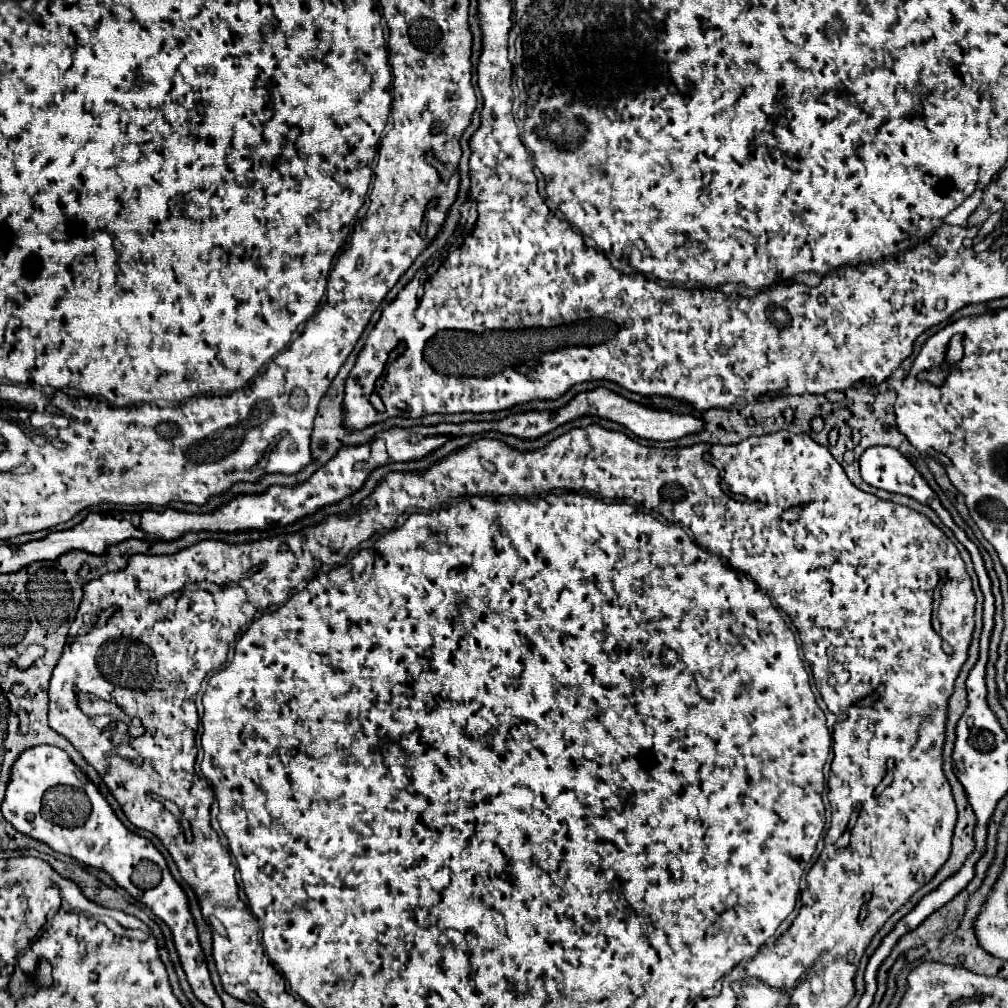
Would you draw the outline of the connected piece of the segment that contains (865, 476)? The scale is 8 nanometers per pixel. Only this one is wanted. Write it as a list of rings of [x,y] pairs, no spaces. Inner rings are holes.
[[[872,446],[872,448],[868,448],[868,450],[860,456],[860,472],[862,472],[862,480],[864,480],[866,484],[874,486],[874,488],[880,488],[880,490],[886,490],[886,492],[904,494],[904,496],[910,496],[910,498],[918,500],[920,504],[930,506],[930,508],[940,516],[940,520],[954,532],[954,536],[958,538],[958,542],[970,552],[970,558],[972,558],[972,562],[974,562],[976,576],[988,576],[988,574],[986,574],[986,568],[984,568],[984,562],[982,562],[982,556],[980,556],[980,552],[978,552],[978,548],[968,540],[966,532],[954,524],[954,520],[952,520],[952,516],[948,514],[948,510],[940,504],[936,492],[926,484],[926,480],[920,476],[920,472],[918,472],[918,470],[916,470],[916,468],[914,468],[914,466],[912,466],[912,464],[898,452],[898,450],[894,450],[894,448],[890,448],[890,446]]]

